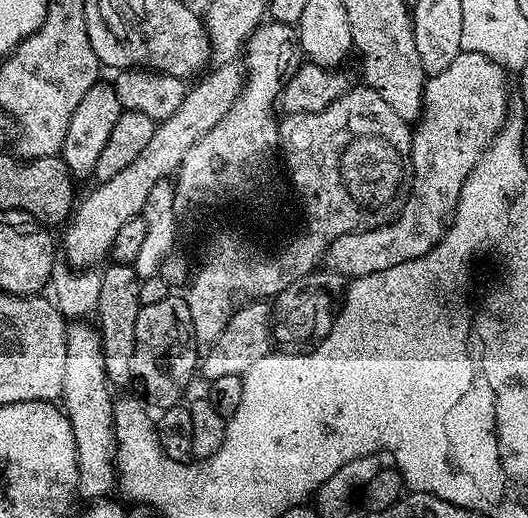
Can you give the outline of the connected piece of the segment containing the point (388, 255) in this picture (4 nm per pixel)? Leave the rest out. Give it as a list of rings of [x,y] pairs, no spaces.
[[[461,51],[442,74],[434,74],[424,81],[423,111],[412,133],[412,155],[410,157],[410,183],[412,192],[408,201],[396,219],[380,228],[371,228],[365,232],[342,234],[330,242],[324,252],[323,267],[336,272],[345,278],[369,276],[382,270],[390,270],[390,266],[399,266],[402,262],[410,262],[414,258],[422,258],[449,231],[452,215],[456,212],[456,203],[462,194],[462,186],[466,178],[474,170],[474,166],[484,158],[485,150],[492,144],[492,139],[504,126],[510,111],[508,104],[509,73],[500,64],[477,52]]]

